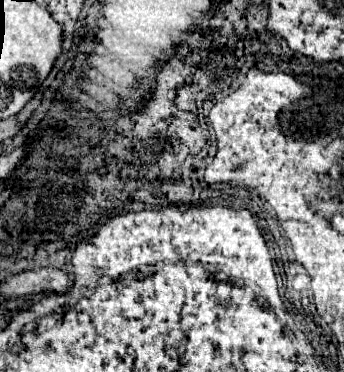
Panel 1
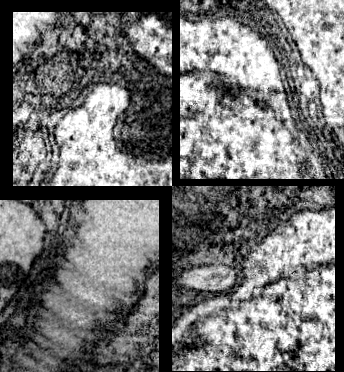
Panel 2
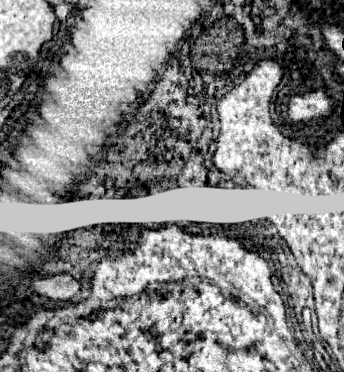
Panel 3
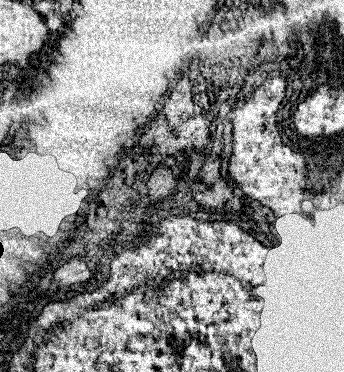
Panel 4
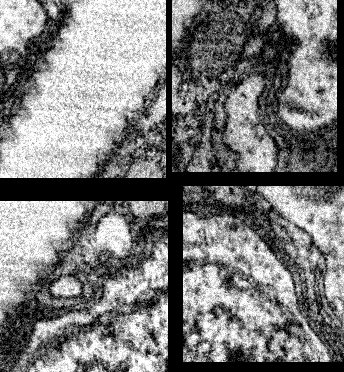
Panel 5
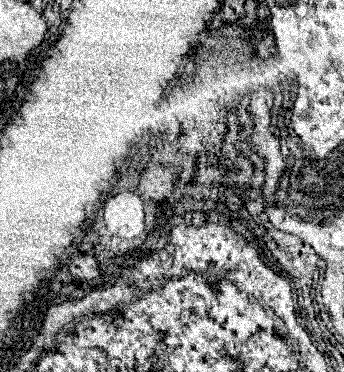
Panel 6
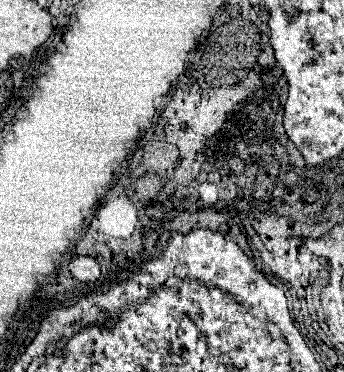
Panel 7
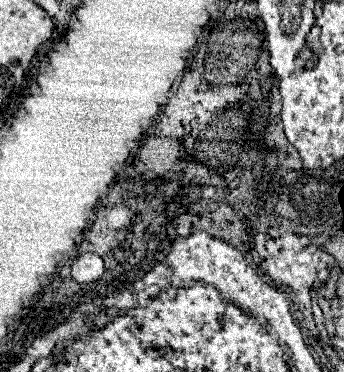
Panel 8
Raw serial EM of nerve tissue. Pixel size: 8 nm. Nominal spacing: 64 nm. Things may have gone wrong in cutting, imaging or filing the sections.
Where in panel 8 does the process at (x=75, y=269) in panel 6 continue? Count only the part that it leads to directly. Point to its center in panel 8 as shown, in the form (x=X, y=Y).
(x=87, y=269)

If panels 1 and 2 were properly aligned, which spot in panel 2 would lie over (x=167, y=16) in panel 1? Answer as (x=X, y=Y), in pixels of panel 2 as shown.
(x=154, y=216)

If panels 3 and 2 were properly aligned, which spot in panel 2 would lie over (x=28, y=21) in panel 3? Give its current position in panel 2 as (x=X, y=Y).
(x=16, y=231)

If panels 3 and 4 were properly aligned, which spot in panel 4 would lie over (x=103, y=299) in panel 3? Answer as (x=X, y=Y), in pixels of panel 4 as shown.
(x=110, y=284)

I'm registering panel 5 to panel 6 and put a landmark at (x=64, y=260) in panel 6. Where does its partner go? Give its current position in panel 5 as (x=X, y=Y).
(x=52, y=277)

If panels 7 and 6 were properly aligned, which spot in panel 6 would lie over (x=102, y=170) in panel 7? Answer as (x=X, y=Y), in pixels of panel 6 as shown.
(x=108, y=165)

